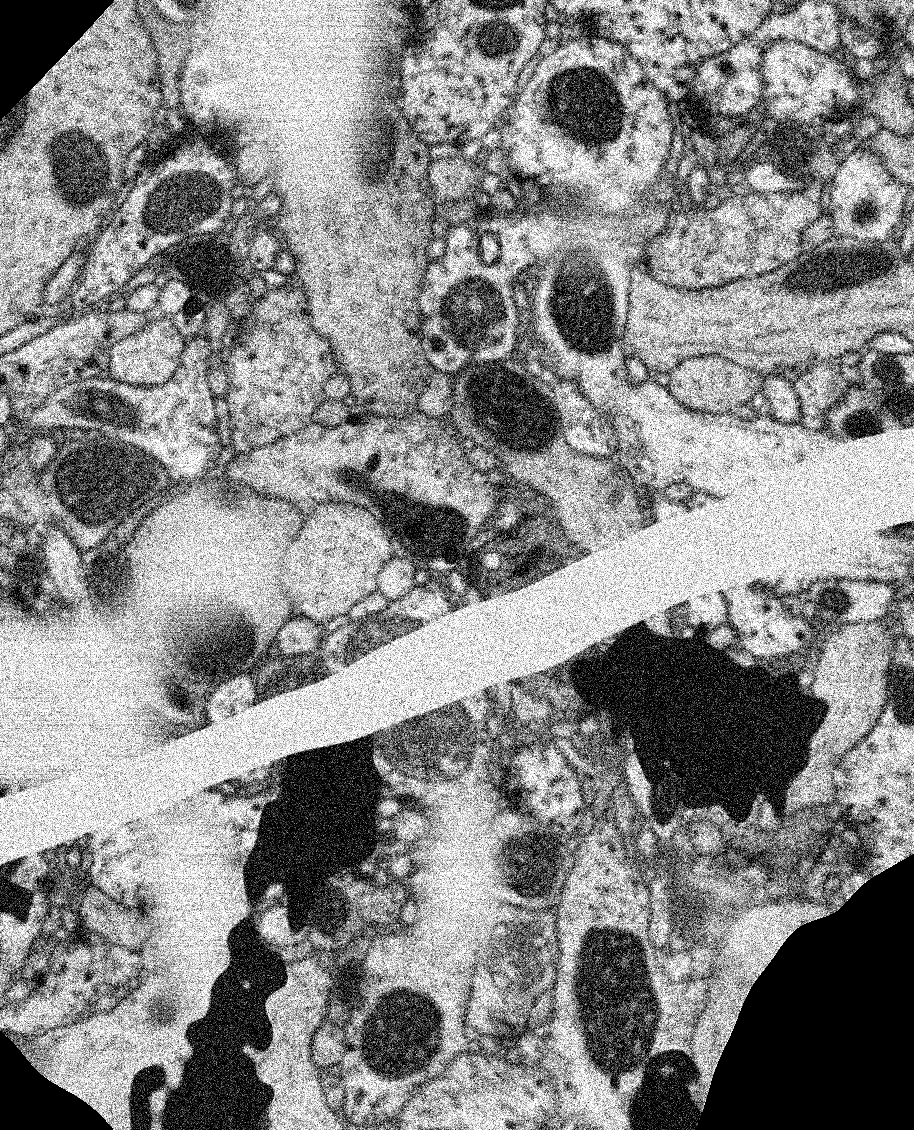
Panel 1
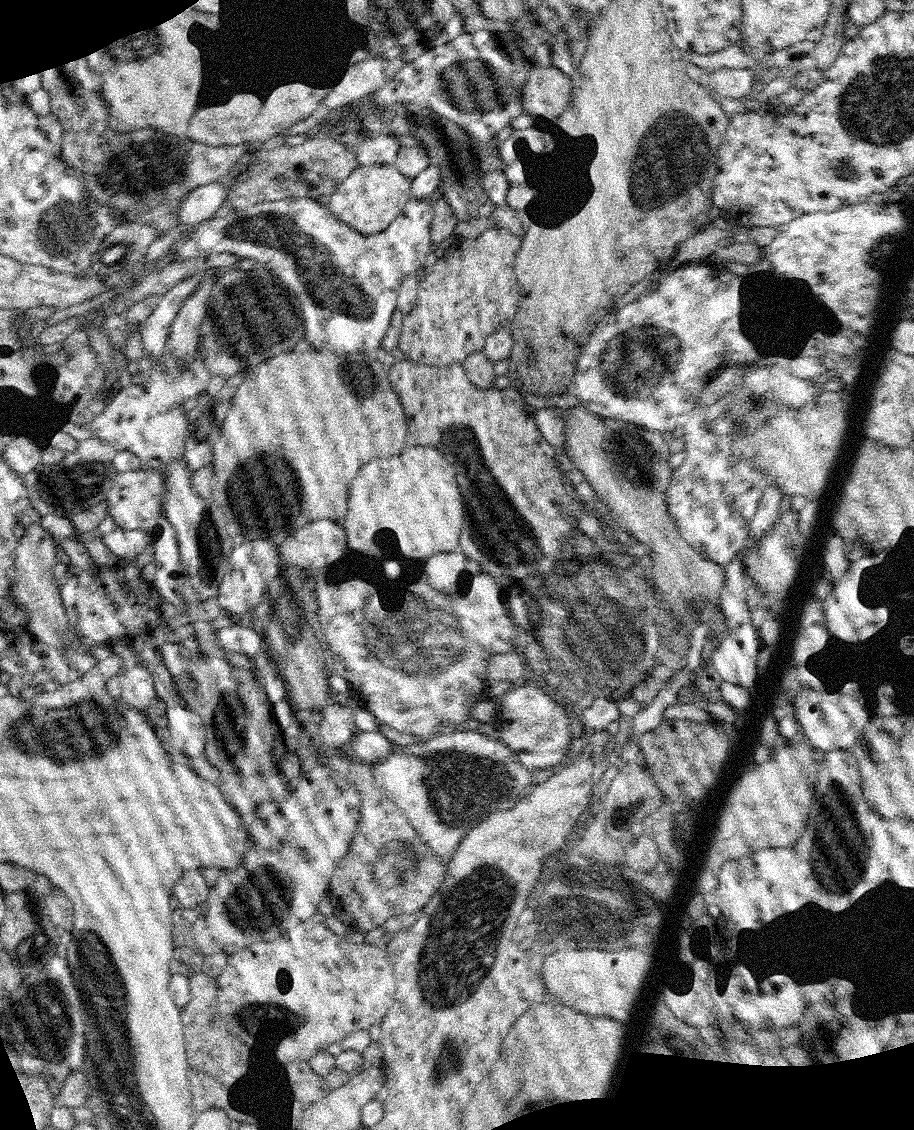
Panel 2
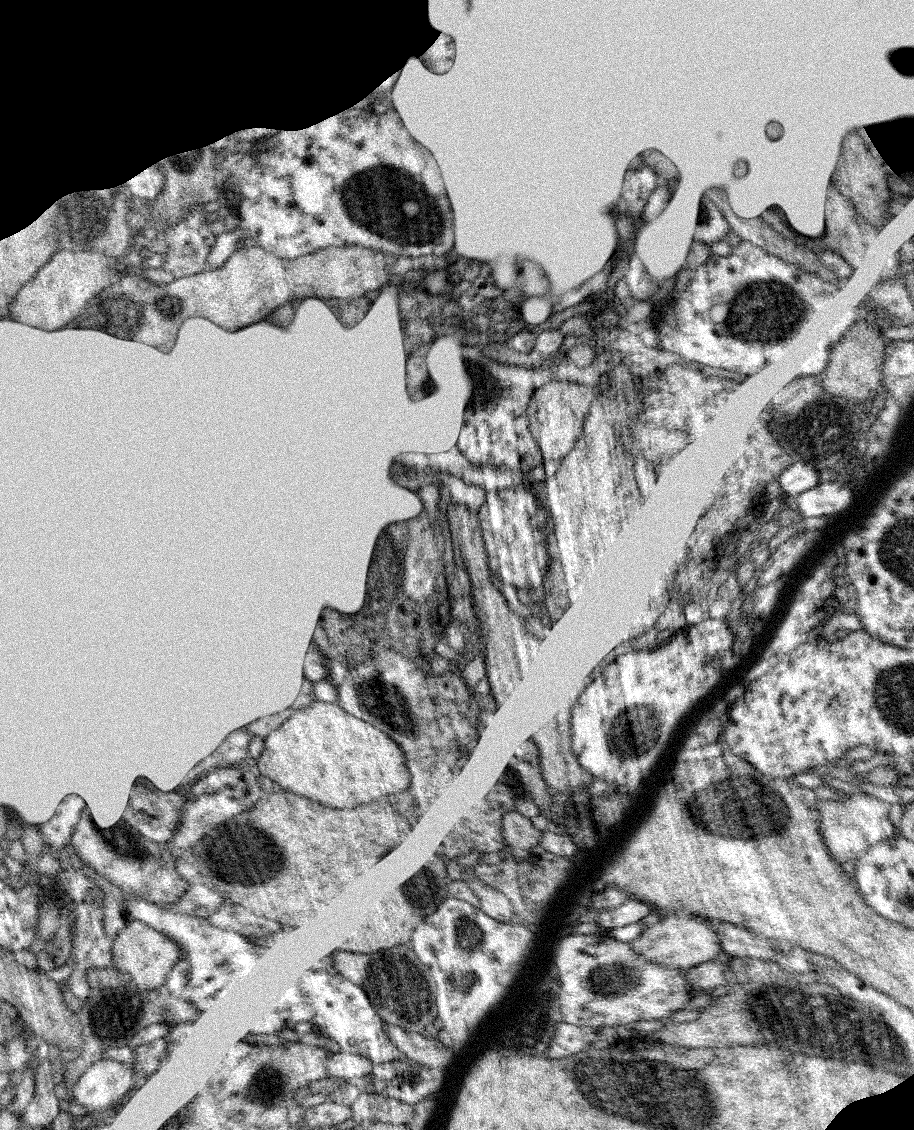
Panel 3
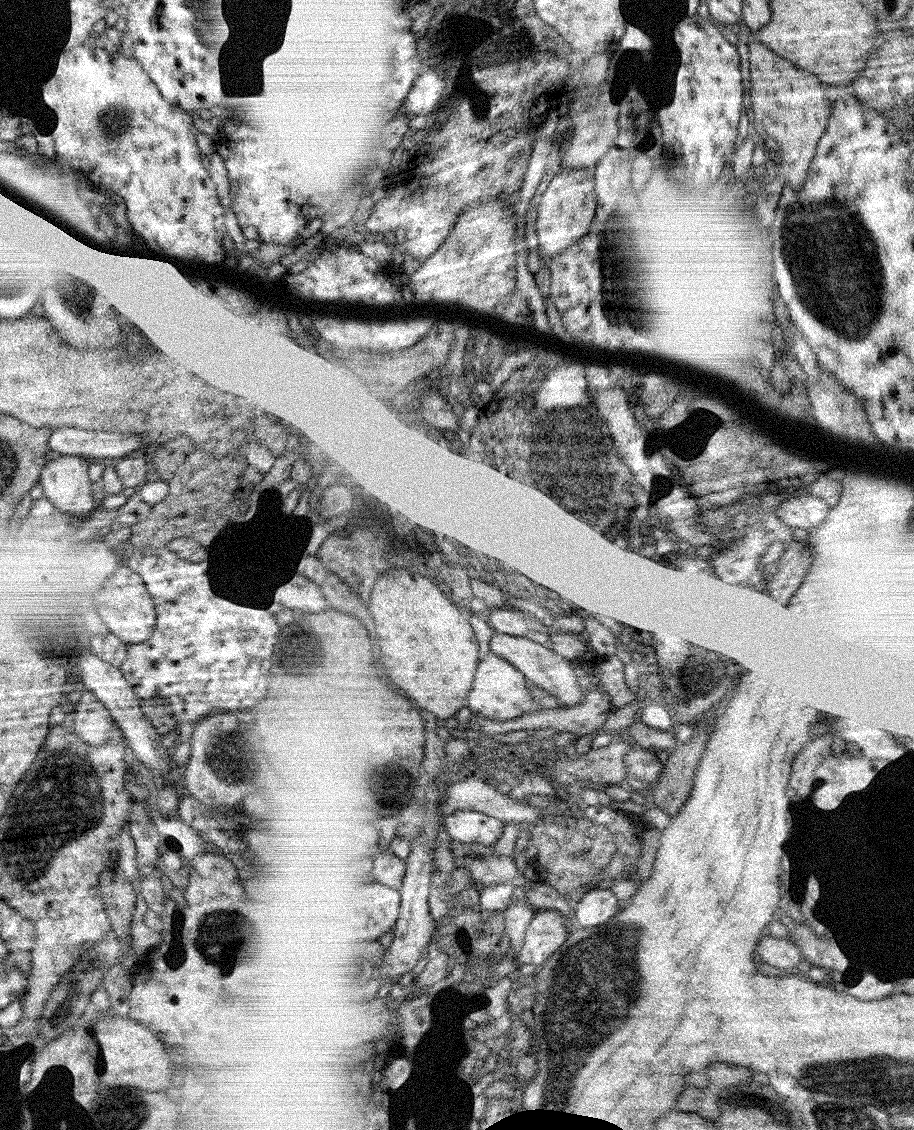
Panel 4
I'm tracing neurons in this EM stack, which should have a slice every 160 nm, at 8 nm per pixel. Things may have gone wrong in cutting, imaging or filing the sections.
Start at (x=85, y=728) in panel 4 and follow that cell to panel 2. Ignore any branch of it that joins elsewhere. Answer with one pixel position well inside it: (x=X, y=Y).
(x=203, y=204)

